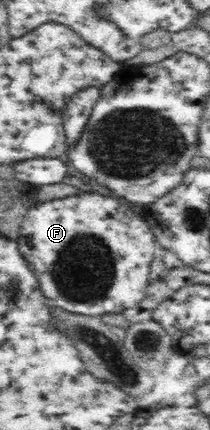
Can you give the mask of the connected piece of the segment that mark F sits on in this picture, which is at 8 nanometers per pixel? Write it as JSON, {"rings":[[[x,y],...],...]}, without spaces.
{"rings":[[[85,192],[38,202],[25,214],[17,241],[51,306],[89,316],[128,313],[147,296],[155,236],[141,216],[115,198]]]}

